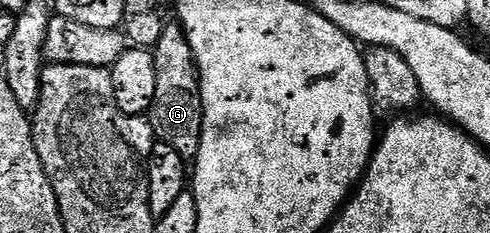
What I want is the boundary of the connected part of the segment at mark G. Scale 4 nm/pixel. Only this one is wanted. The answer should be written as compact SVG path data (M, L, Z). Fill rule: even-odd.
M167 23L160 42L156 42L152 51L156 62L156 98L148 119L154 139L159 144L172 146L182 160L192 162L198 157L202 137L202 84L198 80L198 63L194 61L192 46L181 24Z

